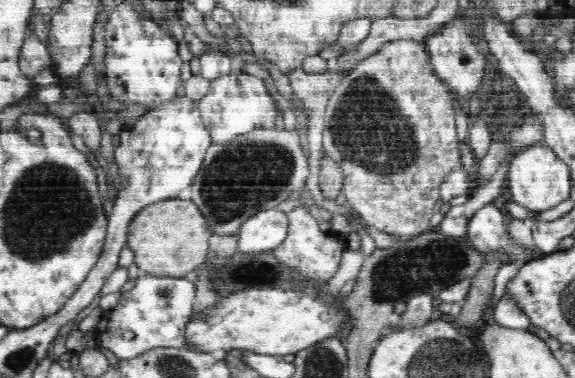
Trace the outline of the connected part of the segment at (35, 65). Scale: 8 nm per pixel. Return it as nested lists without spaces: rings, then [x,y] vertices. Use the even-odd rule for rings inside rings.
[[[30,28],[19,52],[19,67],[22,68],[23,75],[27,75],[32,80],[50,65],[51,56],[48,46],[45,46]]]

